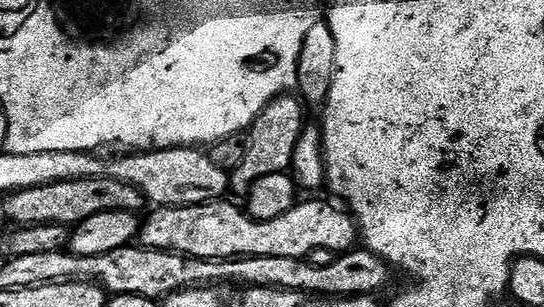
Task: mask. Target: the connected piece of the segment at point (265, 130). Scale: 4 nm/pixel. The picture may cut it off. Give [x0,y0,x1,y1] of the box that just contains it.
[229,95,307,198]

